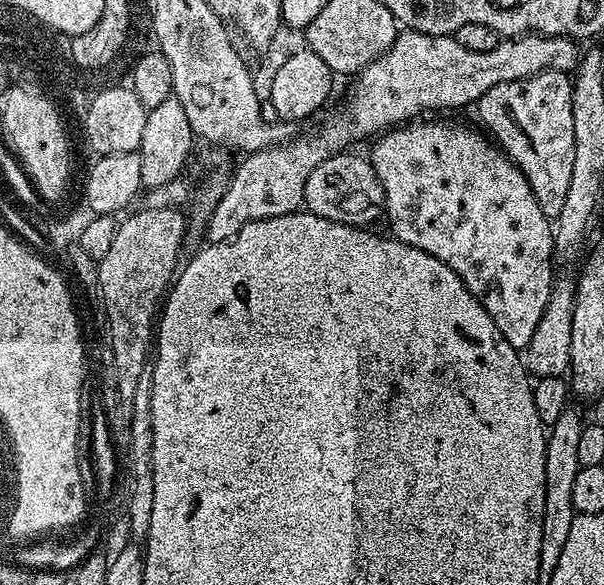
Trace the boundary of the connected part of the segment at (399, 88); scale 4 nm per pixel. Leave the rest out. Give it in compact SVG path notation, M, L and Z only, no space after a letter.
M414 29L398 32L395 43L391 43L389 50L356 74L354 81L357 82L349 93L349 101L343 102L341 109L331 114L318 127L317 133L305 133L297 138L294 136L279 145L272 145L263 151L255 151L240 158L241 162L238 163L233 178L228 178L225 190L221 193L217 206L211 211L209 222L205 224L204 240L209 243L230 241L247 223L275 219L279 215L298 212L305 203L305 184L311 171L315 171L315 167L319 167L319 163L323 163L327 158L346 152L352 146L349 145L352 141L359 141L369 136L372 138L392 127L412 122L424 114L421 113L424 109L461 109L464 105L476 106L479 98L499 83L537 79L548 74L545 73L548 69L553 75L565 75L576 70L579 60L577 45L576 40L568 37L526 35L498 40L497 45L491 47L491 51L484 53L467 51L467 47L462 47L453 36L427 35Z

